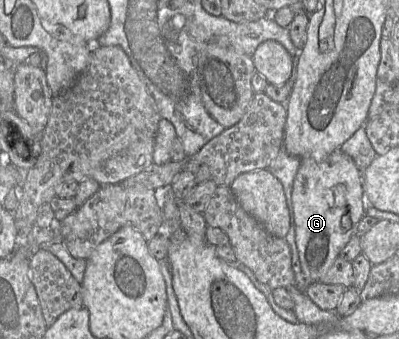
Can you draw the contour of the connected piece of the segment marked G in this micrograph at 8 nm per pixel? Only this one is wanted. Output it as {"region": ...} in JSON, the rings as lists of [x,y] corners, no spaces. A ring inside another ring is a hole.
{"region":[[[340,148],[326,159],[317,162],[302,158],[291,192],[294,212],[295,242],[303,273],[312,282],[318,282],[327,273],[340,251],[357,233],[357,226],[365,216],[366,200],[363,194],[362,173],[354,160]],[[338,184],[346,186],[345,205],[337,206],[334,189]]]}

